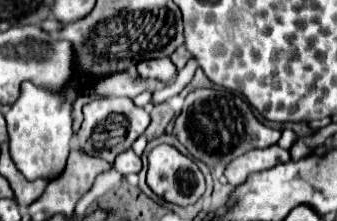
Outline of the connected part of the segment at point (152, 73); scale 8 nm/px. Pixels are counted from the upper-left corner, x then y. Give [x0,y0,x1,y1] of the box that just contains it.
[137,58,177,84]

